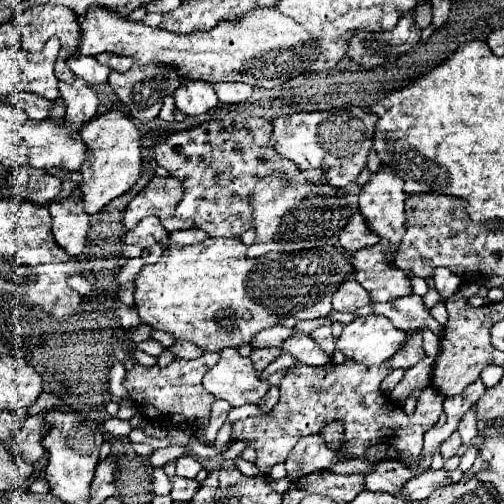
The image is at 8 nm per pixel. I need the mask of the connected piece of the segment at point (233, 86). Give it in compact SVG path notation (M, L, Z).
M214 83L218 99L222 105L238 105L252 97L252 85L246 83Z

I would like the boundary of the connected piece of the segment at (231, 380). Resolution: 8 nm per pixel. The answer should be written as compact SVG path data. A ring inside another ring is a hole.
M232 347L222 349L220 355L218 365L204 375L204 389L214 397L228 401L232 407L246 403L258 405L272 385L266 379L260 379L260 371L252 367L250 357L242 357Z

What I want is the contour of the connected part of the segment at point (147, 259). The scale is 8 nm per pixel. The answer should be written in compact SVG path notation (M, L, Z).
M156 243L154 245L150 245L150 247L146 247L146 249L142 249L142 260L146 264L154 264L158 259L162 256L165 247Z

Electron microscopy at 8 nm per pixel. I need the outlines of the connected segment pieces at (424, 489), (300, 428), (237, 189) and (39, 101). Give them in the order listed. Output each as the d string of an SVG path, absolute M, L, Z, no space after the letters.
M428 469L426 473L422 471L402 487L402 495L406 501L424 501L430 497L432 491L458 483L463 474L460 469L456 469L452 473L446 473L444 469L440 469L440 471Z
M408 333L408 343L384 365L368 367L360 363L352 363L352 359L344 359L342 365L332 365L330 371L324 367L308 367L304 363L294 363L286 369L286 377L282 379L282 399L274 407L272 415L248 417L234 423L232 437L248 439L256 453L256 465L262 475L268 475L276 463L284 463L300 441L310 433L320 433L320 427L342 421L344 438L336 452L346 452L346 459L368 459L368 463L376 463L382 459L400 459L404 465L412 465L422 451L424 433L436 425L438 417L443 413L444 396L432 387L426 387L417 399L416 409L412 415L406 415L404 407L394 405L382 391L380 383L386 375L396 369L396 359L414 361L422 359L422 333Z
M246 113L228 115L224 119L210 119L198 123L184 131L170 131L162 135L160 141L152 145L154 161L168 169L168 173L182 181L184 197L176 207L176 217L180 219L194 219L196 227L206 231L210 237L240 237L244 231L252 229L252 213L250 213L250 189L264 179L266 175L277 172L294 183L312 183L312 185L328 185L324 179L324 171L300 171L296 163L284 159L272 143L272 121L264 117L252 117Z
M14 93L8 97L8 101L22 109L32 121L44 121L44 119L50 119L50 109L52 109L52 101L44 99L44 97L38 97L38 95L32 95L32 93Z

